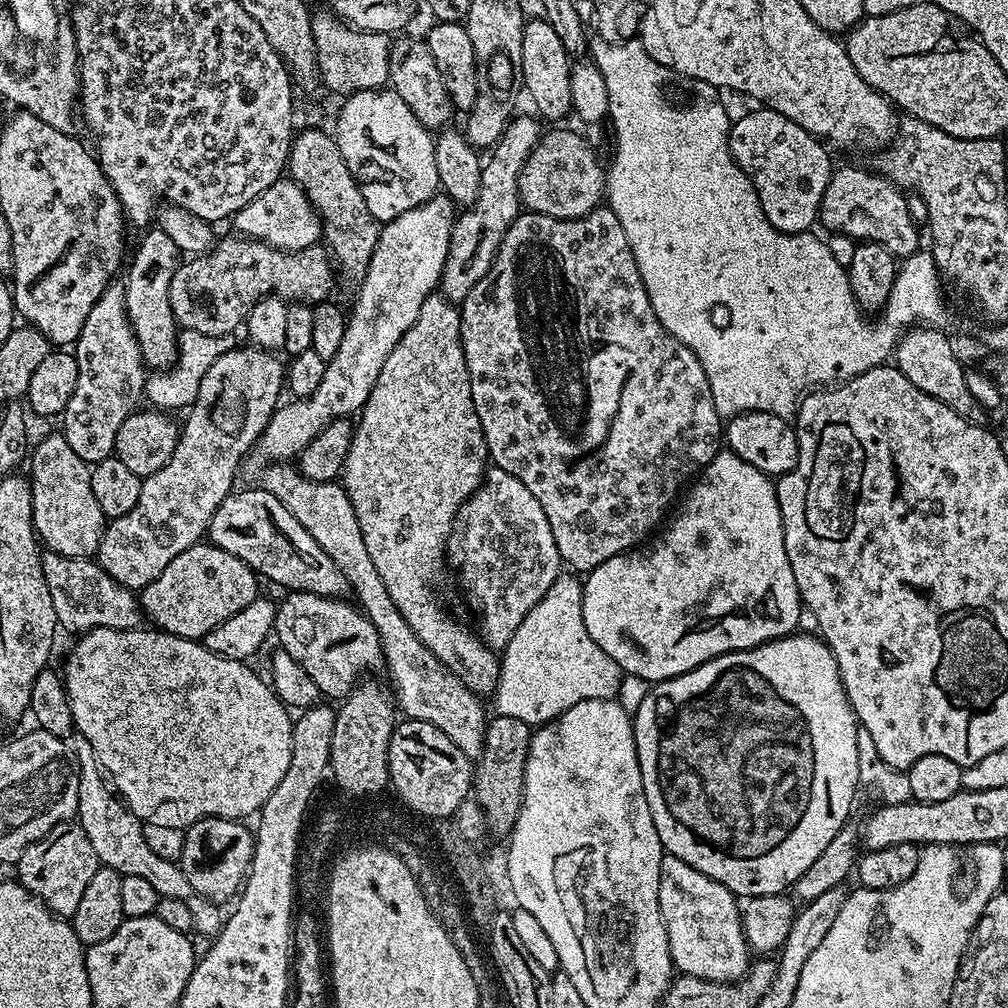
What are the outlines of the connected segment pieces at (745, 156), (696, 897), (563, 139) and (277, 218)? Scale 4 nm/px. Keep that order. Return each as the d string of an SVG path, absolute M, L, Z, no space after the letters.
M760 106L757 109L729 127L728 145L732 156L756 187L770 226L780 232L809 231L811 224L817 223L822 194L834 171L829 149L817 137L802 130L802 126L772 108Z
M665 855L658 902L668 935L666 951L672 955L677 973L713 982L735 982L747 973L750 949L740 921L741 905L729 888L694 870L694 866Z
M564 126L553 127L556 128L553 132L545 131L526 158L520 171L520 203L530 212L541 212L559 220L576 220L601 207L606 196L606 168L605 165L600 165L600 160L596 157L595 150L588 145L586 137L560 127Z
M291 178L278 179L266 190L262 190L258 198L236 212L234 223L237 228L235 231L241 237L252 237L271 248L282 248L286 252L301 252L304 248L313 247L322 236L320 217L307 194Z

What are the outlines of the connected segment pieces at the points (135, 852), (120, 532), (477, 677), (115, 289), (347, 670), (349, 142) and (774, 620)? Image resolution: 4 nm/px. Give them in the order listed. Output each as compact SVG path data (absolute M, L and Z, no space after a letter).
M73 731L70 736L70 748L78 761L78 806L76 816L82 830L86 830L86 838L90 838L90 846L94 846L94 854L100 859L101 865L113 868L125 876L138 874L138 878L146 878L150 886L161 896L182 898L188 901L190 914L194 918L194 929L197 933L215 938L222 927L222 908L207 900L205 896L198 896L190 882L186 882L186 874L181 870L179 863L174 860L161 858L150 850L144 837L144 824L128 809L123 799L110 787L105 773L96 760L90 742L81 732Z
M237 346L231 348L226 354L222 354L222 358L218 358L218 362L214 362L214 366L210 366L210 370L206 370L206 375L202 378L202 386L198 386L198 398L187 413L187 416L189 415L188 421L183 421L180 430L180 441L170 458L170 462L166 462L166 466L162 466L162 470L143 477L140 493L138 494L138 502L134 506L134 510L130 510L130 514L122 514L115 517L105 527L104 536L100 539L98 549L98 563L102 570L106 570L106 574L110 574L110 578L114 578L114 582L118 582L122 586L133 590L142 589L150 582L154 582L154 578L158 578L158 574L162 574L162 570L166 570L166 566L170 566L170 562L174 562L174 558L178 558L178 554L182 554L186 549L201 543L202 537L207 533L208 523L214 514L214 510L218 510L221 502L233 491L234 485L232 485L232 479L235 478L236 470L239 466L240 468L242 466L242 457L260 439L260 436L264 432L264 427L268 425L268 419L272 417L273 412L278 407L278 401L281 399L281 397L279 398L280 387L283 389L286 384L286 368L283 363L280 365L280 360L276 357L279 355L275 351L255 346L247 347Z
M433 294L424 299L414 326L410 326L410 330L406 330L406 334L402 334L402 338L396 343L394 350L390 350L390 358L386 358L386 362L378 374L378 382L374 386L374 390L370 390L370 398L364 403L363 408L360 409L358 419L354 424L352 445L350 446L348 457L344 463L342 487L344 491L348 493L350 502L354 506L354 514L358 518L358 526L362 530L362 538L366 542L366 550L374 562L374 567L378 569L378 574L382 574L382 582L386 582L386 590L390 594L394 606L400 611L402 618L408 624L408 629L410 629L411 632L428 647L430 652L440 660L441 664L443 664L445 668L449 668L468 689L481 698L491 697L496 691L496 683L500 677L501 657L497 655L475 631L472 633L466 625L459 624L459 622L436 601L436 594L431 588L432 583L440 576L439 572L444 562L444 554L446 558L446 549L450 544L448 535L452 532L452 523L454 523L454 525L457 523L464 504L474 495L476 488L479 487L486 473L484 460L486 464L486 461L489 459L488 444L484 440L482 422L474 410L474 398L470 394L470 374L466 366L464 347L460 341L460 309L457 305L452 304L445 296L439 294Z
M120 282L108 285L102 298L94 302L94 310L90 310L74 345L78 386L74 386L74 394L70 394L70 402L62 413L62 435L70 442L70 450L89 466L115 453L118 426L126 422L146 392L146 365L128 321L124 290L125 285Z
M295 590L289 591L288 596L283 601L279 601L277 610L276 610L276 626L274 629L275 639L280 639L279 647L290 654L290 658L294 658L294 662L298 662L298 666L302 666L302 670L306 670L306 674L310 674L310 678L314 678L314 682L318 685L321 690L321 693L325 697L328 696L337 696L337 698L343 698L356 687L358 681L365 675L363 674L367 668L372 668L376 663L381 663L382 660L382 645L380 643L380 635L376 633L376 627L368 621L367 616L364 615L363 611L359 607L344 604L343 599L333 598L331 596L316 596L313 592L297 592Z
M375 88L365 92L354 92L343 101L340 114L336 119L334 137L338 150L342 152L350 174L361 188L362 197L369 206L370 214L379 222L387 222L422 206L427 200L441 191L438 166L434 162L434 136L429 129L423 128L414 118L410 106L391 90Z
M721 450L702 469L698 479L687 489L687 492L688 497L684 501L683 499L679 501L679 504L681 503L680 513L673 518L668 532L662 533L653 542L652 552L644 548L645 546L637 546L629 551L620 552L617 556L611 556L609 560L602 561L593 572L587 573L583 581L582 618L586 622L586 630L590 630L590 638L594 638L594 642L598 642L598 646L602 646L602 650L606 650L610 658L614 658L621 673L637 676L649 682L659 682L681 676L694 670L698 665L713 660L715 656L721 656L727 652L741 652L747 648L767 644L769 640L791 636L797 631L796 623L800 620L800 612L802 613L800 591L794 582L794 570L790 570L790 558L786 554L784 545L784 519L780 516L776 486L770 477L762 470L750 466L750 462L738 458L730 450Z

